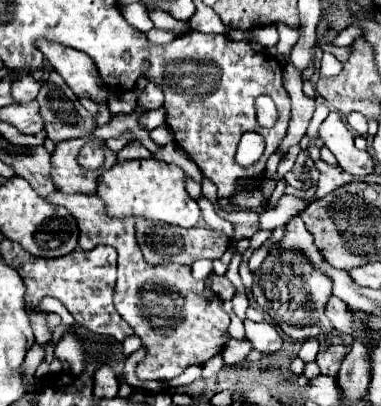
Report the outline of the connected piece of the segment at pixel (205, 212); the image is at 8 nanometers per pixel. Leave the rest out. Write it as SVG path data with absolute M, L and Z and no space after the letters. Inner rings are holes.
M200 194L198 196L198 206L200 206L200 212L202 212L202 218L204 218L204 222L212 228L212 230L218 230L218 232L226 232L230 238L234 236L234 228L232 228L232 224L228 222L228 220L224 220L224 218L220 218L216 212L214 212L214 206L212 206L212 202L204 196L204 194Z

